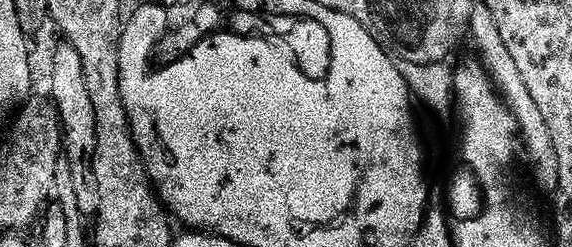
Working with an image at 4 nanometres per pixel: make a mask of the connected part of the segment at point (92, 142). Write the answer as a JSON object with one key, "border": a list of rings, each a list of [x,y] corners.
{"border":[[[62,46],[53,56],[53,93],[51,99],[57,106],[57,113],[61,115],[61,135],[63,137],[63,159],[71,166],[69,181],[75,186],[75,198],[79,202],[79,210],[86,218],[96,217],[99,210],[99,182],[95,182],[93,173],[93,159],[97,145],[97,127],[95,126],[95,106],[91,104],[91,94],[87,88],[87,78],[83,72],[83,58],[75,49]]]}

